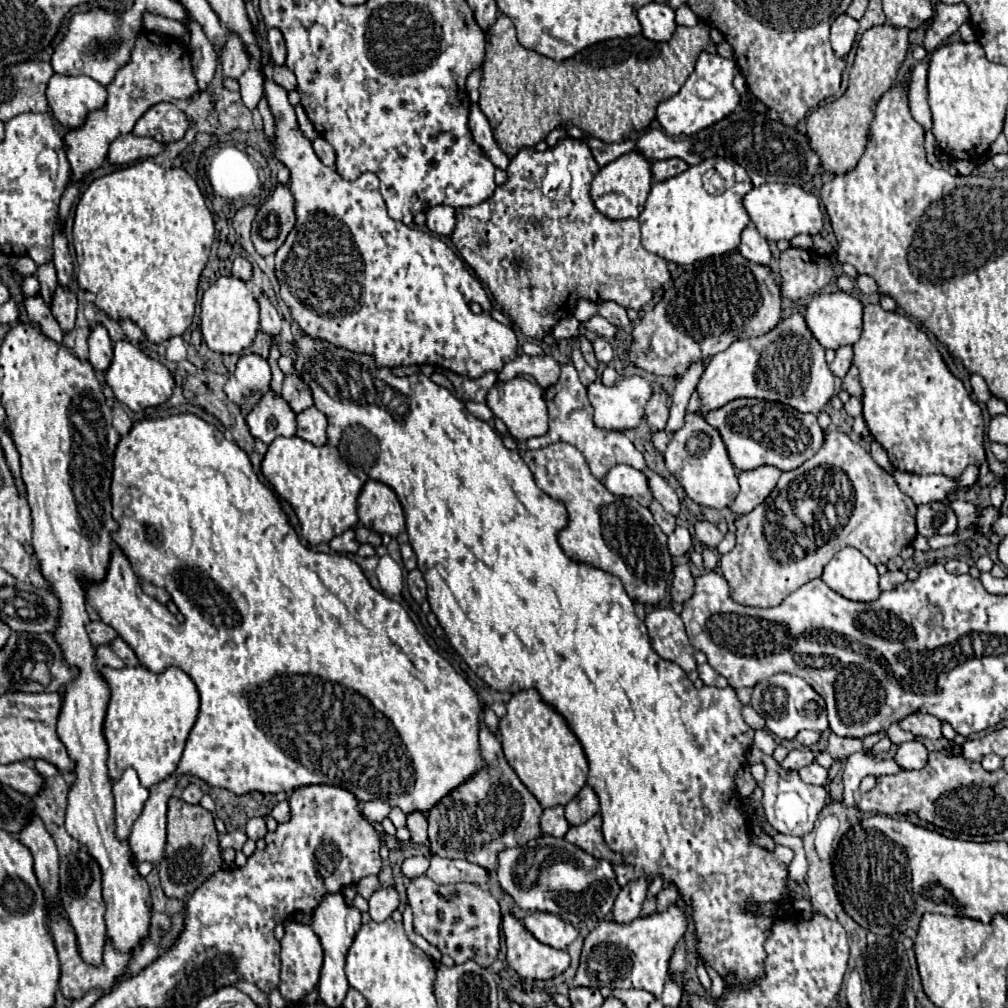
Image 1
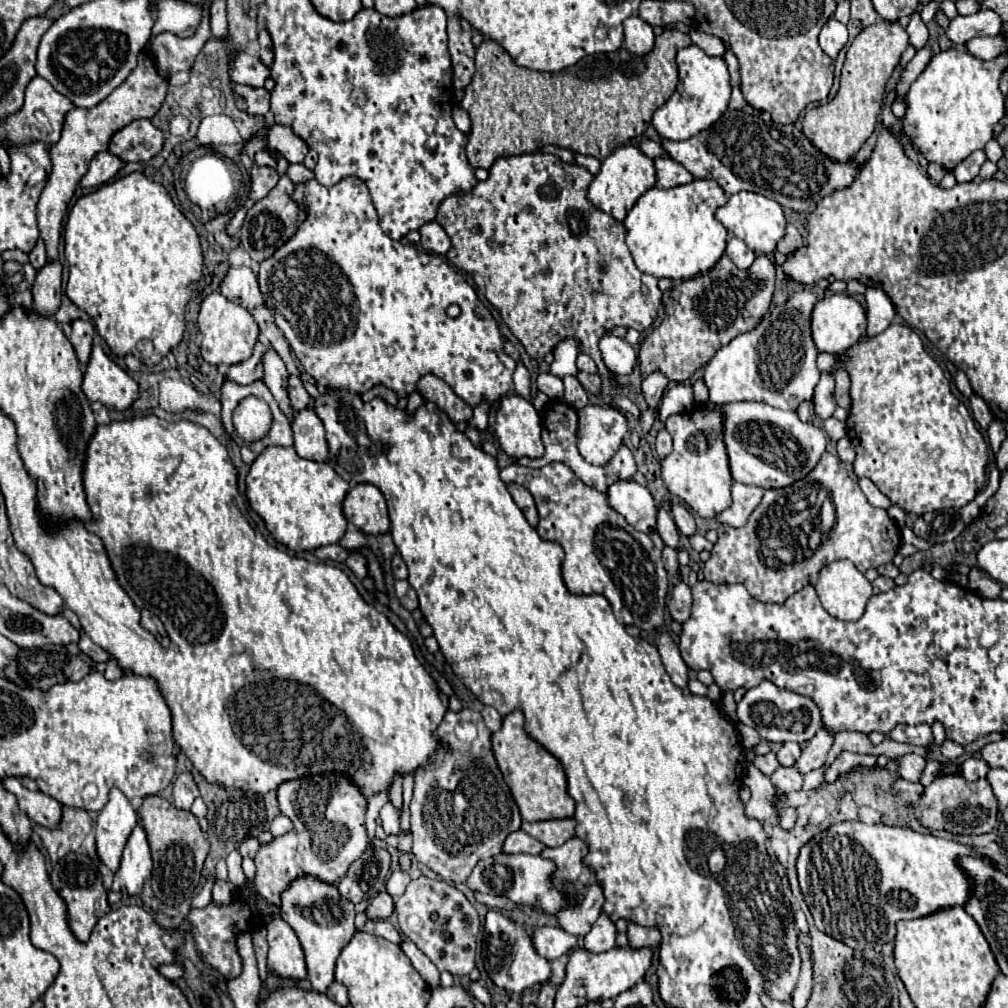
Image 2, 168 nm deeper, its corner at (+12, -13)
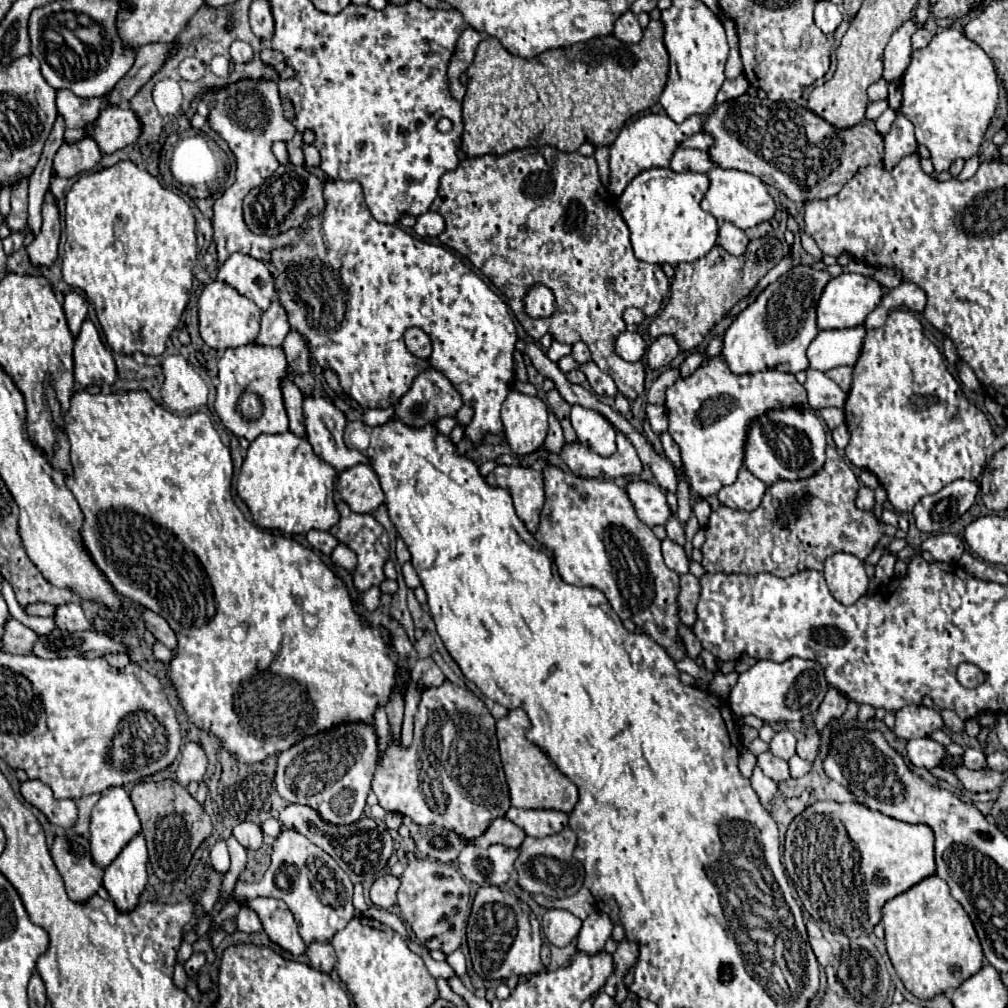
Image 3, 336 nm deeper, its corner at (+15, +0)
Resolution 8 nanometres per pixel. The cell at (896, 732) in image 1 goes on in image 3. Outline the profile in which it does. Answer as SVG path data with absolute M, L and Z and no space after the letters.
M798 755L789 760L790 774L793 778L805 776L811 769L811 763L802 760Z

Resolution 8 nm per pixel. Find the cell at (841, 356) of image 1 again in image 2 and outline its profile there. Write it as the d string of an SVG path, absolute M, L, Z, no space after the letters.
M824 373L814 389L814 411L820 419L828 419L832 417L834 409L836 409L836 401L834 401L834 377L830 373Z

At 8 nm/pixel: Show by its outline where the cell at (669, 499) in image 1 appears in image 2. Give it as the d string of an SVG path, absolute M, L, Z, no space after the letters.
M660 507L660 511L658 511L658 527L656 527L656 531L660 533L662 541L664 541L668 547L674 547L674 549L678 547L678 537L680 537L680 533L678 533L674 521L672 521L672 515L670 515L666 509L662 509L662 507Z

